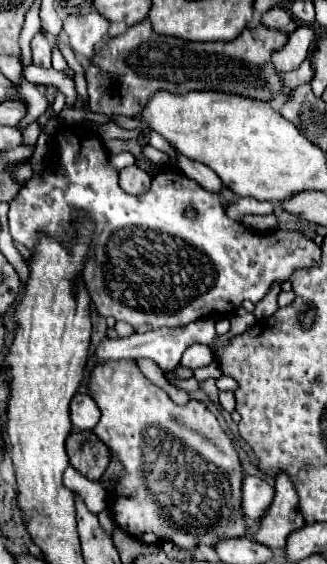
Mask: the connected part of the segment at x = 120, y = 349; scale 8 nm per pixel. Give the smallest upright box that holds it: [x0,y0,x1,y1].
[94,318,216,372]

